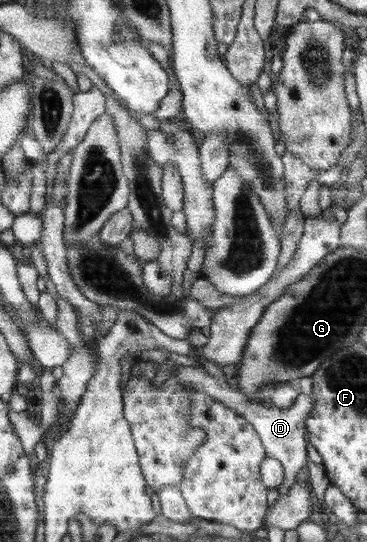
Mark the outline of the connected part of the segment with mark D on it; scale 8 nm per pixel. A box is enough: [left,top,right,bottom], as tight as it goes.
[172,365,315,495]

